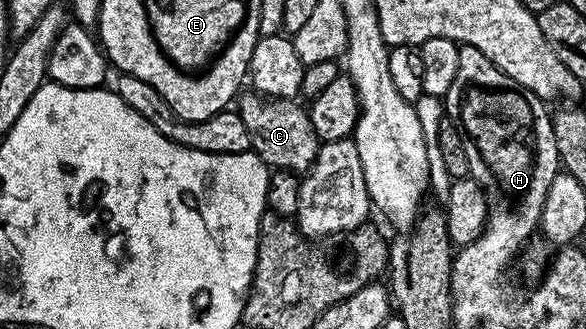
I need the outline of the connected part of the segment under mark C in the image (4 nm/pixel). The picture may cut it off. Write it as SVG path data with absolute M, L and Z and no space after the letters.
M256 93L248 94L240 96L239 113L243 117L243 125L247 125L251 133L253 154L259 156L270 169L294 173L308 171L315 161L319 146L315 129L311 129L308 110L292 99L271 99Z

